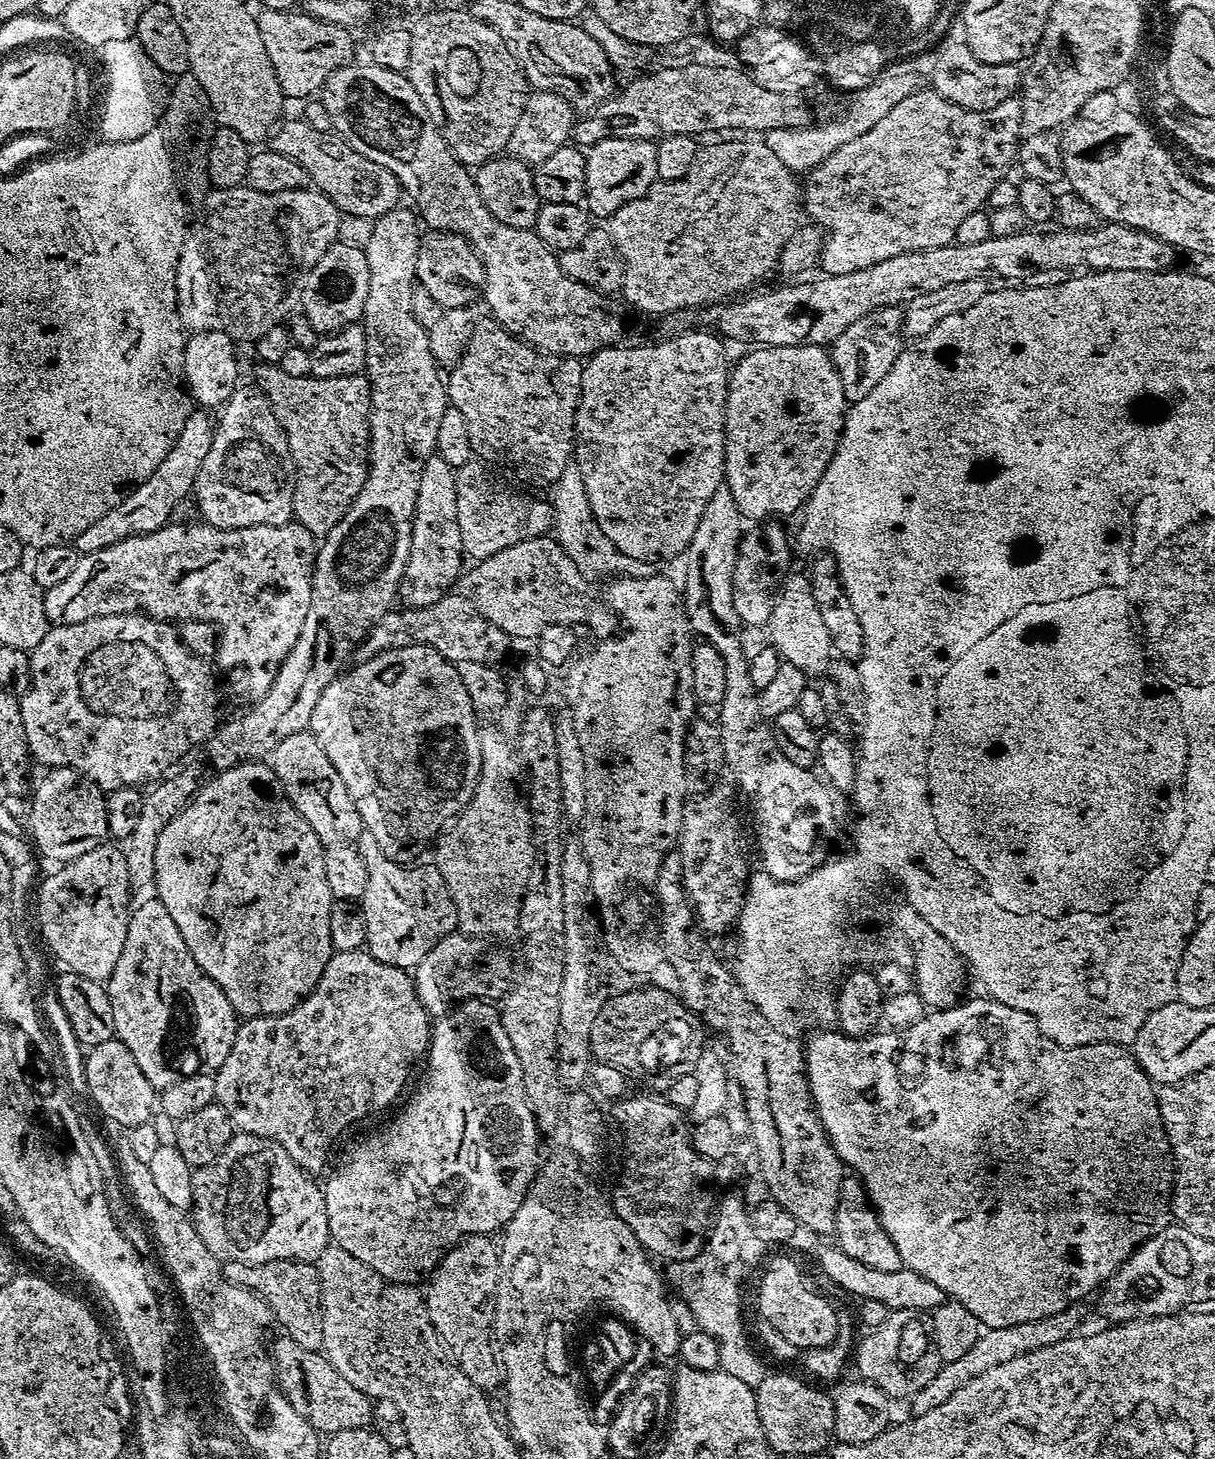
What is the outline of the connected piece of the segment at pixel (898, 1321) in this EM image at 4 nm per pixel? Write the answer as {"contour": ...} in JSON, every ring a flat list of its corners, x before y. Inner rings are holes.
{"contour":[[898,1309,889,1311,881,1325,871,1329,869,1335,859,1341,854,1352,854,1364,860,1367,863,1379,877,1384,885,1392,895,1393,895,1388,905,1388,908,1394,919,1391,938,1374,942,1361,938,1346,932,1337,932,1318,927,1311]]}

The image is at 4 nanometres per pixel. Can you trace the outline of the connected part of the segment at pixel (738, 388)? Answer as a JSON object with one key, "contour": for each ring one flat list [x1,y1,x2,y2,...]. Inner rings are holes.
{"contour":[[798,343,798,344,760,344,759,346,752,346,756,348,752,348,748,353,745,354,744,357,741,358,740,361,735,361,734,367,730,372,730,381,728,384,728,405,726,408,726,418,724,419,724,434,726,439,726,460,729,465,734,469,734,472,741,476,744,480,744,487,746,489,747,495,749,497,752,496,757,500,758,503,761,504,762,507,765,508,768,512,792,512,801,507,807,501,809,494,814,490,814,486,818,486,818,478,822,478,822,474,826,470,826,466,830,466,830,458,834,458,834,450,838,446,838,442,840,441,840,435,844,433,844,414,848,411,850,407,850,401,846,398,846,394,842,390,842,378,838,378,838,370,834,366,834,362,832,361,832,357,830,355,829,349,825,347,823,344,806,344,806,343]]}

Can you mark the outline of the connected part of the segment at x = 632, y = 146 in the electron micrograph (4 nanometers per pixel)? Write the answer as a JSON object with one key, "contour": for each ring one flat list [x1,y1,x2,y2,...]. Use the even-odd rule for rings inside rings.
{"contour":[[640,122,635,128,636,132,604,136,592,149,587,149,588,165,582,184,588,187,587,199,595,211,597,208,600,212,619,213,622,205,642,195,658,178,659,172,656,171,662,168,662,157,656,136,657,125]]}

